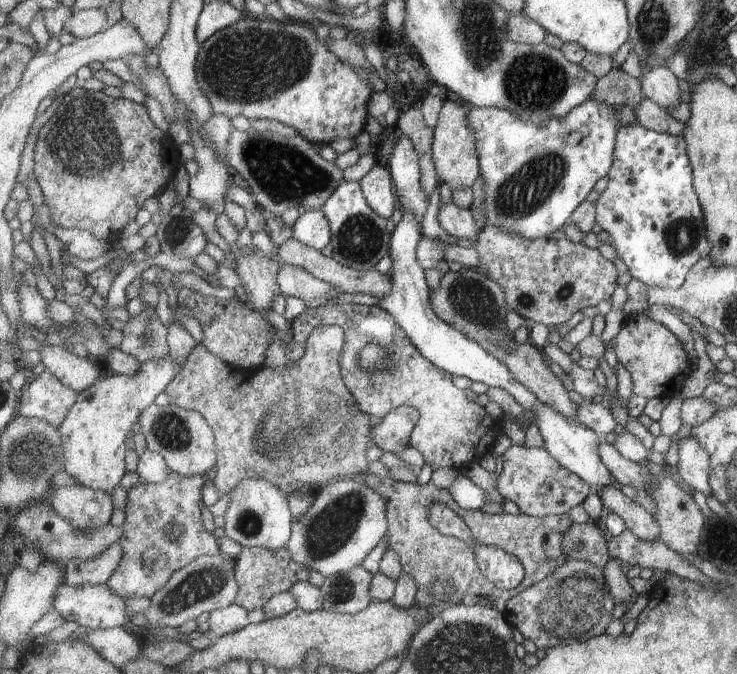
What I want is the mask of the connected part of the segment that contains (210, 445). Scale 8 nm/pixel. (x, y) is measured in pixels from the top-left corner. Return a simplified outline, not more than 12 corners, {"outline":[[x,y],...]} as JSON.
{"outline":[[150,404],[147,448],[179,475],[211,476],[214,428],[199,411]]}

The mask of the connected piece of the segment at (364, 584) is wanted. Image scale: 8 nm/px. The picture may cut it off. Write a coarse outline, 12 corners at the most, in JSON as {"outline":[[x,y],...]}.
{"outline":[[365,566],[329,575],[324,608],[355,614],[373,601]]}

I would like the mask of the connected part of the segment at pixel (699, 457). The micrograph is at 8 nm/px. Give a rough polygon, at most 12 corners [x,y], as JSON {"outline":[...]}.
{"outline":[[695,436],[678,439],[676,476],[713,495],[710,452]]}

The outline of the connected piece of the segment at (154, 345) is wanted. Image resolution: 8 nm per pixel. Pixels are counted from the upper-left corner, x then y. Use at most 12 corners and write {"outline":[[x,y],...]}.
{"outline":[[152,306],[123,328],[121,350],[141,363],[170,354]]}

